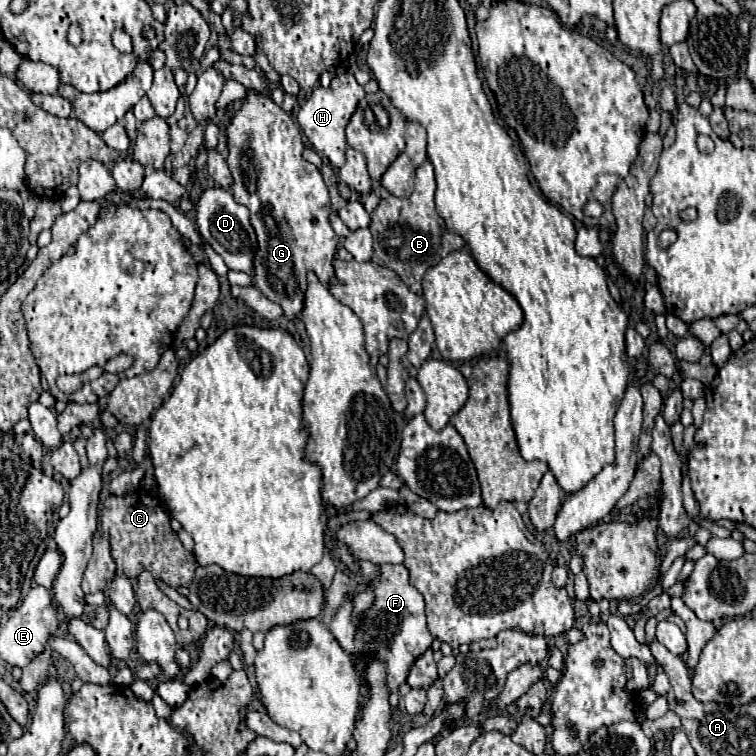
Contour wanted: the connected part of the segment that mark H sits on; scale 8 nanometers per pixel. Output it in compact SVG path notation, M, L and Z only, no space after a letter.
M343 69L341 75L337 75L329 87L315 87L311 97L305 101L305 105L299 109L297 121L307 135L309 143L315 147L315 151L329 161L333 167L341 167L345 163L345 125L349 123L359 99L365 97L363 87L355 81L353 73L349 69Z

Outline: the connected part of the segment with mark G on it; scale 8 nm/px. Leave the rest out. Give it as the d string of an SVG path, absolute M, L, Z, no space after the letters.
M253 89L241 99L241 107L233 113L231 121L227 123L227 165L233 173L233 197L237 203L245 205L251 211L251 225L257 233L259 251L255 257L255 271L253 281L255 287L271 301L283 307L285 317L295 319L301 313L301 305L305 299L305 285L307 285L307 271L315 271L317 277L329 285L333 283L333 259L337 253L339 237L329 225L331 213L331 199L327 185L321 177L319 167L303 159L303 141L299 133L299 125L287 115L279 105L271 101L269 95L257 93Z

